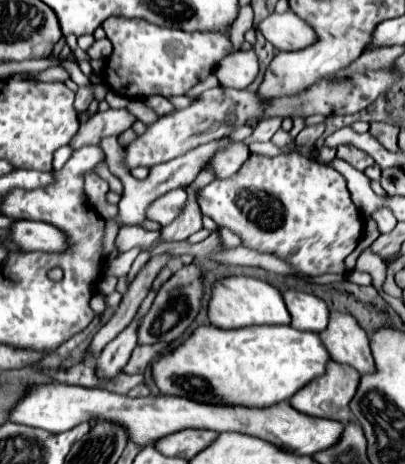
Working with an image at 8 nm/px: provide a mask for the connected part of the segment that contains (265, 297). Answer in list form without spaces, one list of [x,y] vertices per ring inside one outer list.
[[[226,277],[214,283],[214,293],[208,305],[210,323],[220,329],[240,329],[250,325],[290,325],[290,313],[282,293],[266,281],[254,277]]]

